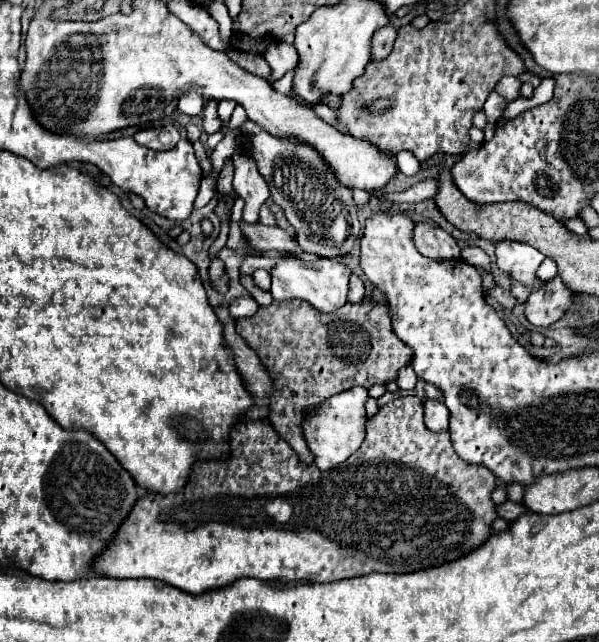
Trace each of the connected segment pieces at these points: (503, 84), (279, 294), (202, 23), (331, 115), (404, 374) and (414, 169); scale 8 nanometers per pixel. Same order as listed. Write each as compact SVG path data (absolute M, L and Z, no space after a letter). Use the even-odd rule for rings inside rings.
M505 76L501 82L497 82L495 92L501 94L503 98L507 98L509 102L513 102L513 100L519 98L519 88L521 88L521 80L519 80L519 78Z
M293 256L281 258L273 268L271 268L271 294L275 300L305 300L309 302L315 310L329 314L335 312L337 308L341 308L347 302L347 282L349 282L351 270L341 264L339 260L331 260L331 258L321 258L319 262L303 262L297 260Z
M167 2L167 8L179 20L183 20L191 30L195 30L209 48L219 50L219 52L229 50L229 44L225 44L225 40L219 34L217 22L201 6L193 6L193 4L187 4L187 2Z
M317 104L317 106L313 106L313 110L315 110L315 114L317 114L321 120L325 120L327 124L335 126L337 130L341 130L341 132L345 132L345 134L349 134L349 130L347 130L347 128L343 128L343 126L337 122L335 112L333 112L333 110L331 110L327 104Z
M407 364L401 372L399 372L399 378L397 378L397 384L401 390L413 390L415 384L417 384L417 376L413 372L413 368Z
M399 152L393 156L395 166L399 172L403 172L405 176L413 176L419 172L419 160L415 156L411 156L411 152Z

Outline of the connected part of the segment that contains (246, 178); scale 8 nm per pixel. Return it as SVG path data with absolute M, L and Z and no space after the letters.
M245 148L235 150L231 160L233 160L233 168L235 168L235 172L233 172L233 190L239 198L245 200L243 218L249 224L253 224L253 222L259 220L259 208L269 198L269 186L265 184L265 180L257 172L255 162L253 162L253 158L249 156L249 152Z

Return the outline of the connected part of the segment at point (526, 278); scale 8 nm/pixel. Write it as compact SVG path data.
M497 242L497 266L507 272L513 280L525 284L525 286L531 286L537 278L535 278L535 270L537 266L545 260L545 256L523 244L523 242Z

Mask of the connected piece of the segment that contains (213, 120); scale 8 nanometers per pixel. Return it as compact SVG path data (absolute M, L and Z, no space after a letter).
M209 100L209 102L205 104L205 110L203 110L203 130L205 130L207 134L215 134L215 132L221 128L221 124L219 124L219 120L217 120L215 106L217 106L217 102L215 102L215 100Z

